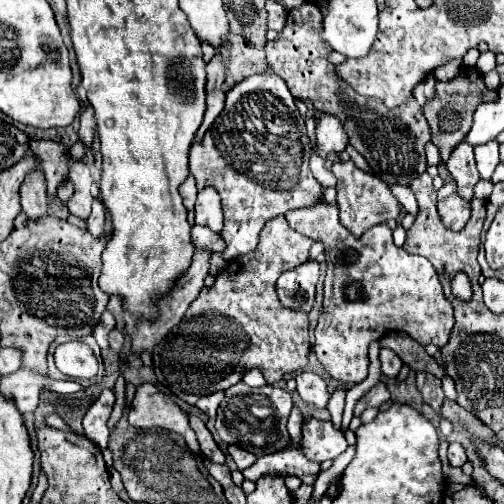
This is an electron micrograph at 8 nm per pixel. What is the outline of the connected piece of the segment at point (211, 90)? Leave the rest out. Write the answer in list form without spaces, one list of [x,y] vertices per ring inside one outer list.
[[[218,52],[206,64],[206,114],[202,126],[198,128],[196,140],[202,140],[202,136],[222,110],[224,110],[224,60],[222,54]]]

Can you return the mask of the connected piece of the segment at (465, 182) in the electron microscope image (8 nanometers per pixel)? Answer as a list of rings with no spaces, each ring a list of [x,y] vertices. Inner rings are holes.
[[[460,142],[460,144],[452,150],[450,160],[446,162],[446,168],[448,168],[448,172],[456,178],[460,198],[464,198],[464,200],[470,202],[470,200],[474,198],[474,186],[476,186],[476,182],[480,180],[472,146],[466,144],[466,142]]]

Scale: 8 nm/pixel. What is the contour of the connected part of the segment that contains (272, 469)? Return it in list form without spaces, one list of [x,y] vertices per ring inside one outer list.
[[[280,450],[276,454],[268,454],[258,458],[250,468],[242,470],[244,478],[250,482],[256,482],[264,476],[298,476],[304,484],[314,484],[318,478],[320,466],[316,462],[308,462],[300,452],[288,452],[288,450]]]

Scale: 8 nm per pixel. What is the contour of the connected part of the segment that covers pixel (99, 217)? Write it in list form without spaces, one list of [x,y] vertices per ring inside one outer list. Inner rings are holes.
[[[94,200],[94,204],[92,204],[92,214],[90,214],[90,218],[86,220],[86,224],[88,224],[88,232],[92,234],[92,236],[102,236],[102,232],[104,232],[104,222],[106,222],[106,210],[104,210],[104,204],[100,202],[100,200]]]

